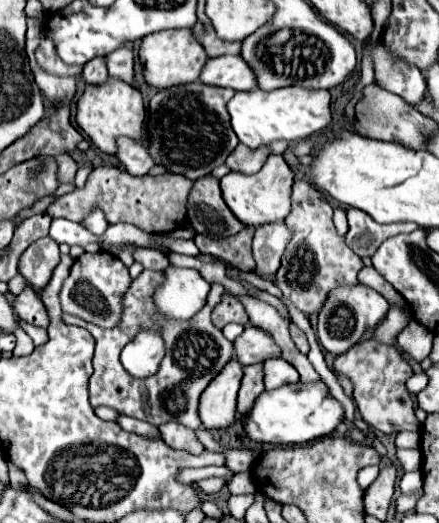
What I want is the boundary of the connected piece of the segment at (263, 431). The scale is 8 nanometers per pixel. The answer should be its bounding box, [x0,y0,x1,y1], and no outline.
[243,382,343,446]

